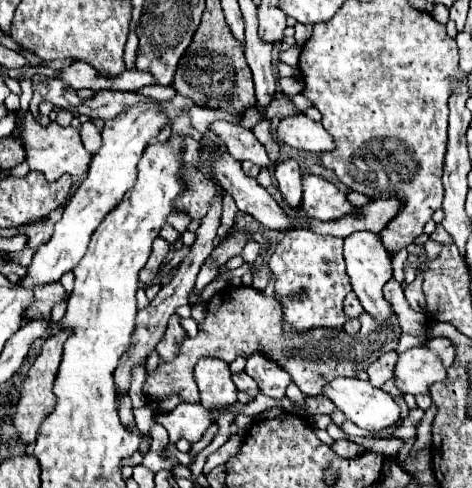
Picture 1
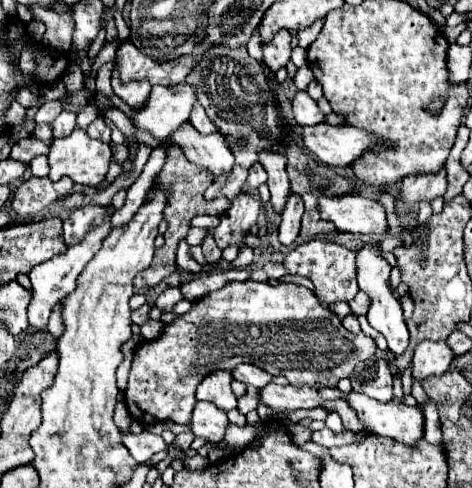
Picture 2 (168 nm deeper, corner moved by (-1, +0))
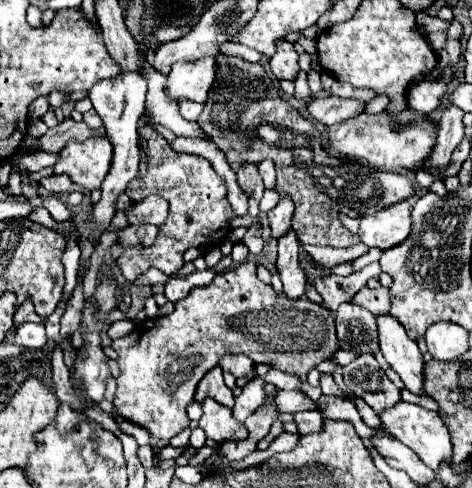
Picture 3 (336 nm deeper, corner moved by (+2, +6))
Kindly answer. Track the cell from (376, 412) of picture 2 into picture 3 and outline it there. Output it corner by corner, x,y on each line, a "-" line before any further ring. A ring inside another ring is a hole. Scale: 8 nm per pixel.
401,400
401,404
395,404
395,408
387,408
387,412
381,412
379,420
397,440
401,440
405,446
409,446
429,468
437,470
441,462
445,462
445,460
451,462
449,432
437,412

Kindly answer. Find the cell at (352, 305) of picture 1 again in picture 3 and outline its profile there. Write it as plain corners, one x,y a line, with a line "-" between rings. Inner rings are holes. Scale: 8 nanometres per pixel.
361,288
353,300
353,304
359,304
363,308
367,308
369,312
373,314
387,314
389,308
391,308
391,296
387,292
387,288
377,288
377,290
371,290
371,288

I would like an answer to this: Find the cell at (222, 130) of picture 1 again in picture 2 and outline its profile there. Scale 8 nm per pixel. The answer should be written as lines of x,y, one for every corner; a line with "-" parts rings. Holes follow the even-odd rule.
200,104
194,106
192,114
190,114
190,124
194,124
194,128
200,132
200,134
210,134
210,132
216,132
214,130
214,124
210,122
210,118
206,116
204,108

